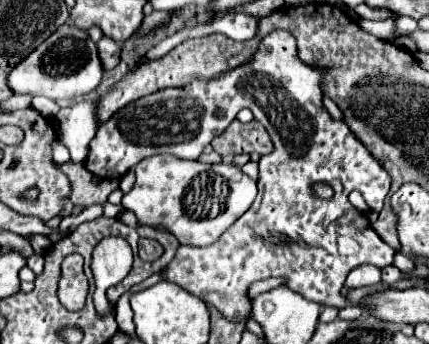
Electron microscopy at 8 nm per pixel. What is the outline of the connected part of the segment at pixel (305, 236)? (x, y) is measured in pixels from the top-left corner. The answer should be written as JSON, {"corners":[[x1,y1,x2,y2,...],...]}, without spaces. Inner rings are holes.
{"corners":[[275,29,265,35,265,39,261,39,257,53,245,65,239,65,237,69,221,73,221,77,209,81,193,81,183,87,163,89,141,97,119,109,107,123,103,123,89,143,85,167,99,179,121,179,131,167,149,155,171,153,183,159,197,159,203,153,203,147,209,145,211,139,217,137,223,129,227,129,243,107,249,107,254,119,269,131,275,151,259,159,259,193,249,211,243,213,213,245,181,245,171,265,163,269,167,281,173,281,205,303,215,305,221,313,225,313,225,317,229,317,229,321,245,321,251,317,251,301,247,299,247,289,259,279,281,275,287,279,287,287,301,293,309,301,341,309,345,307,345,295,341,289,353,267,373,264,383,268,393,263,395,251,373,231,369,219,359,213,347,199,349,193,357,189,371,209,383,209,385,187,391,185,391,177,365,149,365,145,351,133,351,129,343,121,331,119,327,113,321,91,325,75,325,69,311,67,297,57,297,41,289,31],[315,181,325,181,333,187,335,203,331,203,331,199,315,199,311,195,311,185],[339,239,341,243,347,243,343,239,357,239,357,251,349,253,347,249,339,247]]}

